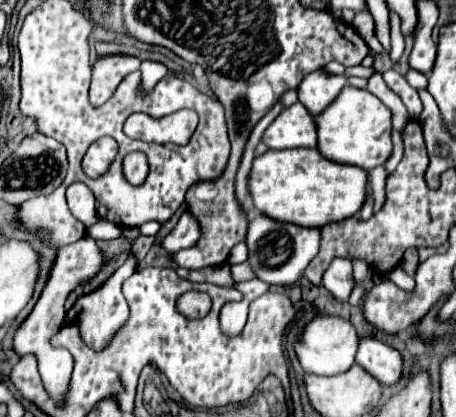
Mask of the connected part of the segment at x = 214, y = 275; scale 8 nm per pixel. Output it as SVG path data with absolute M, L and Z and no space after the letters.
M231 264L203 268L203 270L177 268L177 274L183 280L189 280L189 282L211 282L211 284L217 284L217 286L223 286L223 288L233 288L235 286L235 280L231 276Z

